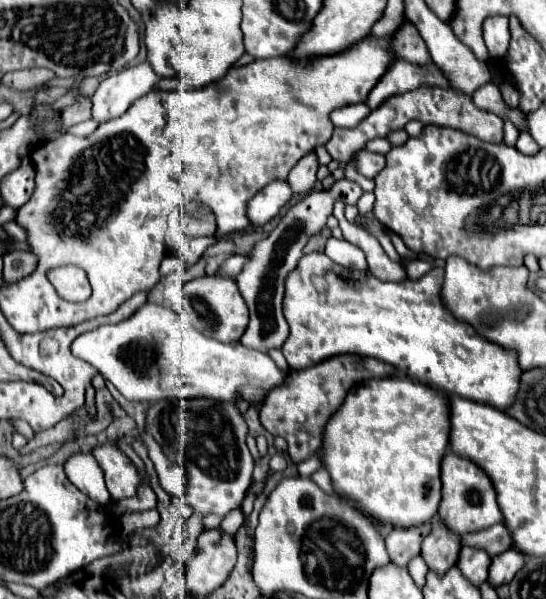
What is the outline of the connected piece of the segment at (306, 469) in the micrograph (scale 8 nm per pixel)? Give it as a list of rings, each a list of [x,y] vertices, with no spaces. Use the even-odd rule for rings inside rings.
[[[316,452],[312,458],[308,458],[308,460],[304,460],[302,464],[298,464],[298,472],[300,472],[300,476],[310,476],[310,474],[314,474],[318,468],[322,468],[320,454],[318,454],[318,452]]]

